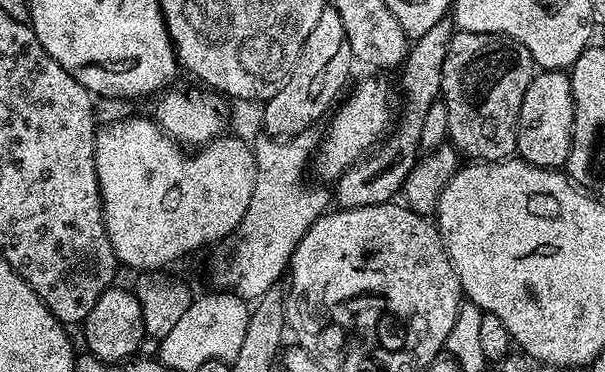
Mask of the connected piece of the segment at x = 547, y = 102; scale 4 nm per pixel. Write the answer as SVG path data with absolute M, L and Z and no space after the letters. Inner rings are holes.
M546 71L534 74L517 122L516 154L536 167L561 169L568 164L573 140L573 90L565 71Z

